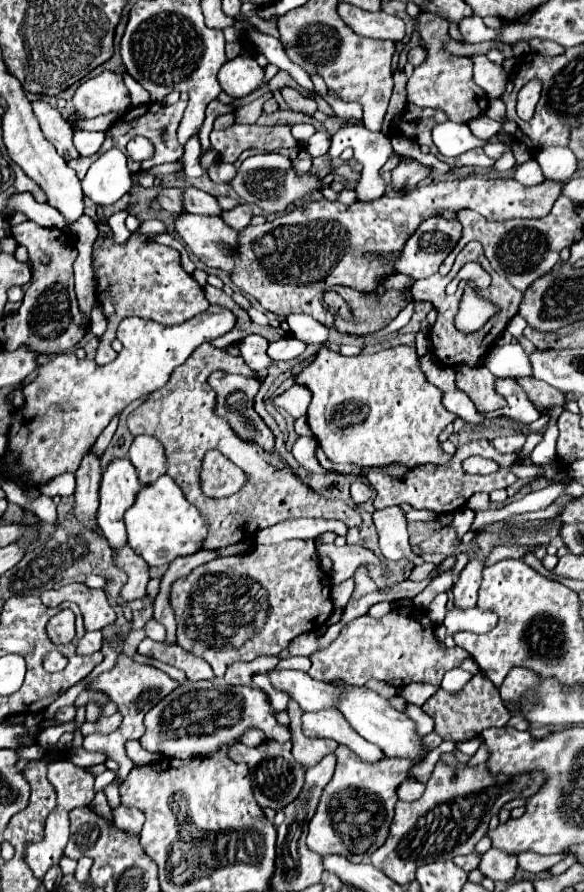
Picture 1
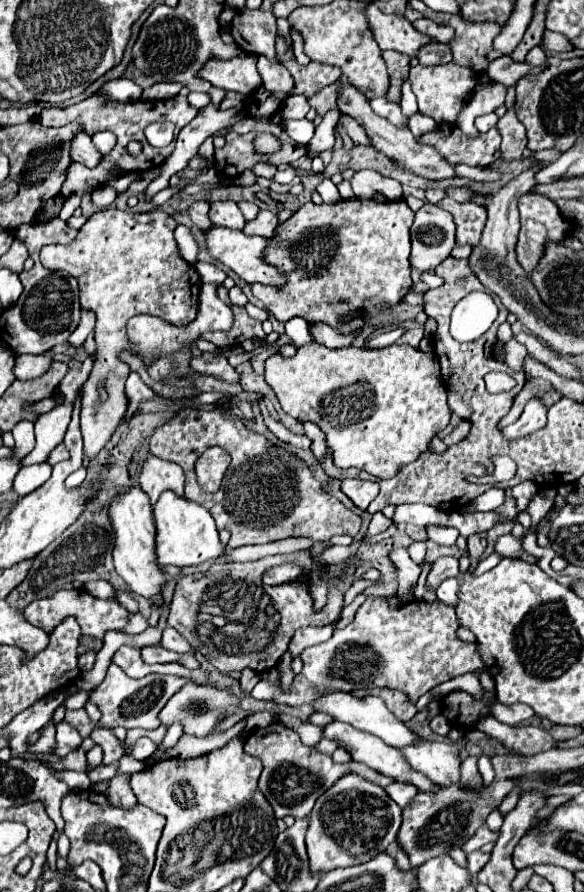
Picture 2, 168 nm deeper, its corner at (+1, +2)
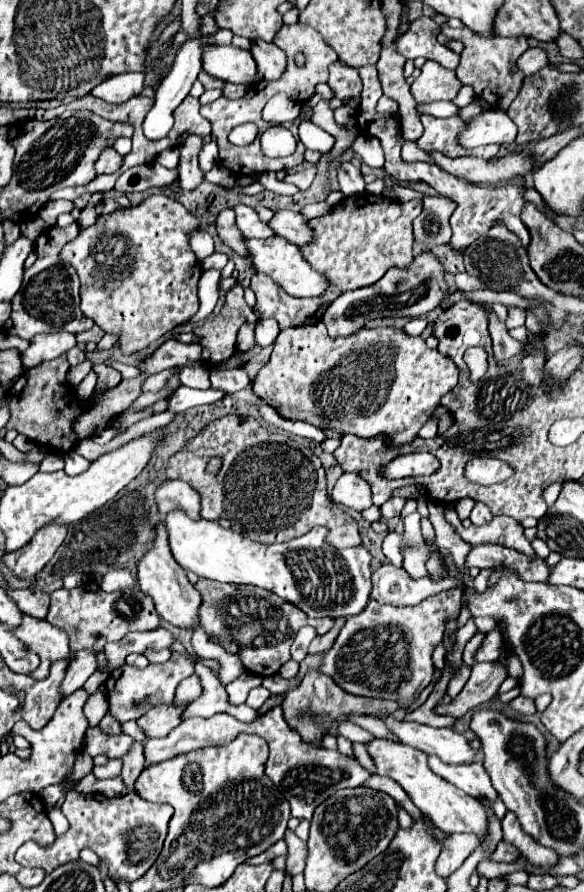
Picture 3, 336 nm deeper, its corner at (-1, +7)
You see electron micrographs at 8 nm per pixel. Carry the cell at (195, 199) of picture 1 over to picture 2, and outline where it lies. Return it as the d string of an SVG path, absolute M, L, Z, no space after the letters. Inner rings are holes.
M218 201L212 203L210 207L210 219L218 227L228 227L228 229L238 229L242 231L246 227L246 219L240 213L238 205L232 201Z

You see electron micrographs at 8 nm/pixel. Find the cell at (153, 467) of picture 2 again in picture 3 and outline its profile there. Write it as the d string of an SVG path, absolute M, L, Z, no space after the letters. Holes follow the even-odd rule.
M166 478L162 484L156 486L154 500L158 512L164 516L170 508L184 508L192 518L200 516L200 494L182 480Z

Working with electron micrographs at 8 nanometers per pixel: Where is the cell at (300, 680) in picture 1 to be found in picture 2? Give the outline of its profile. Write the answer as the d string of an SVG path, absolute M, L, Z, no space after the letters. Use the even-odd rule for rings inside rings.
M336 691L336 693L328 693L328 695L322 695L320 699L316 699L312 703L316 707L316 711L324 711L328 715L332 715L334 719L338 721L344 721L344 723L350 723L354 725L356 729L360 731L366 731L366 733L372 733L376 737L380 737L386 745L390 747L396 747L396 749L402 749L406 745L412 745L412 743L418 743L420 735L414 733L406 723L398 721L390 711L388 707L384 705L384 701L380 697L352 697L350 693L342 693L342 691Z

